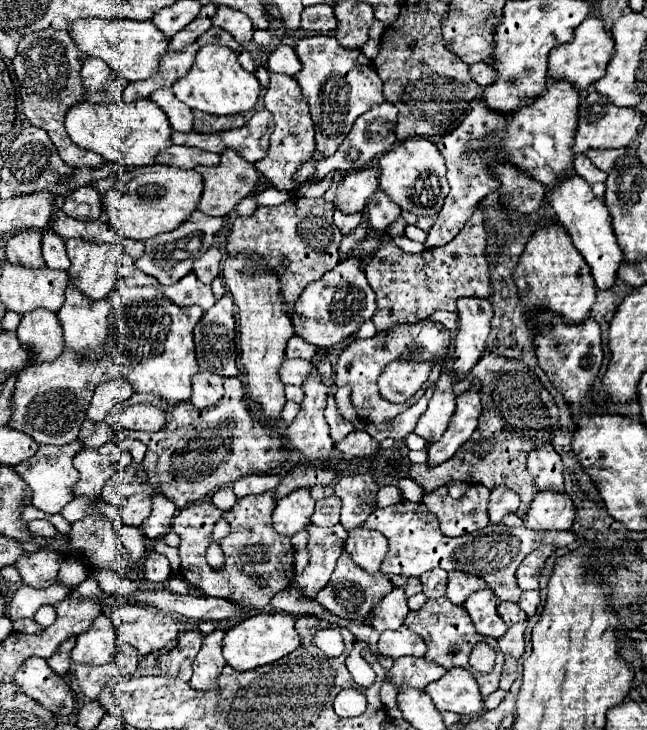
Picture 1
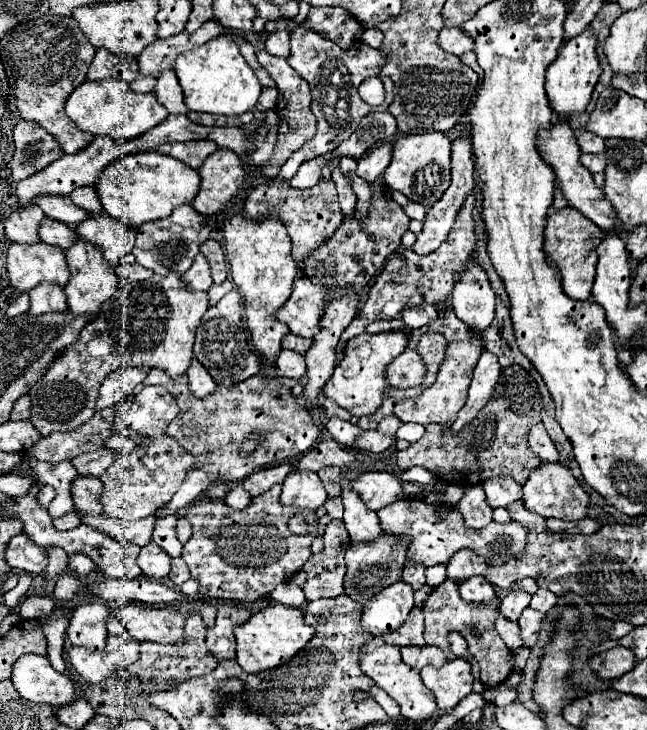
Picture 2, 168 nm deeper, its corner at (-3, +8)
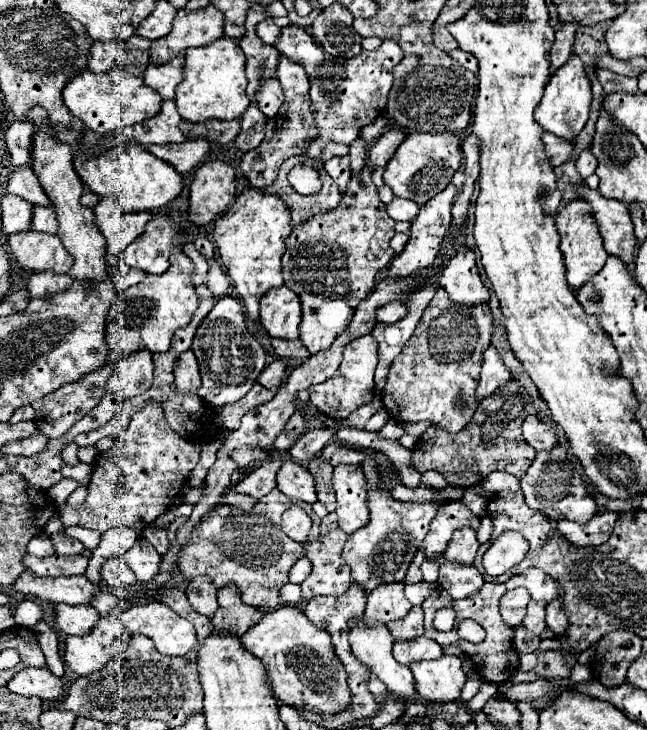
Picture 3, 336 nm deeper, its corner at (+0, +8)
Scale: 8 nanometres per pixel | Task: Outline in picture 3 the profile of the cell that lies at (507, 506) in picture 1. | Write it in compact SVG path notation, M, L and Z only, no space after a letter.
M492 472L488 478L484 478L482 486L484 486L484 490L490 492L490 494L498 494L498 492L502 492L502 490L508 490L508 492L520 490L518 478L516 478L516 476L508 476L506 472Z

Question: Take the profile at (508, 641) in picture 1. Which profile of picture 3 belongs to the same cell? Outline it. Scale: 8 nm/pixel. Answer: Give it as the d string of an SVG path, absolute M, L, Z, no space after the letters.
M530 602L530 604L528 604L528 614L526 614L526 618L524 618L526 630L530 630L530 632L534 632L534 634L540 634L540 632L546 630L544 608L546 608L546 602Z

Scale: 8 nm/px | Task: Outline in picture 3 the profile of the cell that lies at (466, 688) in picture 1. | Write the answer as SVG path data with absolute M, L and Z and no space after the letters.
M442 656L430 662L410 664L416 692L428 702L454 702L460 698L460 690L466 682L462 662L458 656Z

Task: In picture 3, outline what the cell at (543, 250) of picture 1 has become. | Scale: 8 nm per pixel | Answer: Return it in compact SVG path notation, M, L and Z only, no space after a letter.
M574 200L574 202L566 204L556 214L556 228L560 234L560 250L562 250L564 264L566 264L568 284L574 290L578 290L582 284L586 284L586 280L590 280L594 274L598 274L602 270L602 266L606 264L606 258L608 258L608 254L602 246L602 236L598 232L596 220L592 216L592 208L586 204L586 200Z

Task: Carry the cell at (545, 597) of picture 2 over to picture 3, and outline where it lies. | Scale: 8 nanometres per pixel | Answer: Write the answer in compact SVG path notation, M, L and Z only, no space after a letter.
M558 600L548 604L548 608L546 608L546 624L554 632L556 638L564 638L566 636L568 616L566 616L566 612L564 612L564 608L562 608L562 604Z

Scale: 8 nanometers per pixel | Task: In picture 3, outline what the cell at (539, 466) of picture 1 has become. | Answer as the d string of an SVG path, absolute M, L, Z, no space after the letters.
M532 414L532 416L528 416L528 418L524 420L522 432L524 432L526 442L528 442L536 452L540 452L540 450L552 450L552 448L556 446L556 442L558 442L556 432L554 432L552 428L548 428L548 426L542 422L542 418L536 416L536 414Z

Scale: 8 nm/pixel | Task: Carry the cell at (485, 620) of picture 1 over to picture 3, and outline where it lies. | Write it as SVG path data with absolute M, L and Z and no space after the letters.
M444 560L440 564L438 584L444 590L448 590L450 596L456 600L456 598L464 598L464 596L478 592L480 586L484 584L484 580L482 580L482 574L474 566Z

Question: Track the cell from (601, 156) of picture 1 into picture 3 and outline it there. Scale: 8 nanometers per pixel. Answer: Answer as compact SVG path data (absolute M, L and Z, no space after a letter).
M548 132L542 136L542 140L544 140L544 150L548 152L548 160L552 166L560 166L566 160L570 160L570 156L574 152L574 142L560 140L558 136L548 134Z

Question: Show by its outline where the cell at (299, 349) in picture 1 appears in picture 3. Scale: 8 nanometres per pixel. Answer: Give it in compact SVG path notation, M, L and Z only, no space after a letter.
M272 340L272 348L276 352L276 356L282 358L296 358L296 360L306 360L310 356L310 352L304 348L304 344L300 344L300 340L288 342L288 340Z

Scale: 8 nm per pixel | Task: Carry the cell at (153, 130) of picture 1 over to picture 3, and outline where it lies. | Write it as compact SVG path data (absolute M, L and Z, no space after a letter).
M114 68L102 74L94 74L92 70L84 70L74 76L62 90L64 104L70 108L74 116L78 116L86 128L94 130L96 134L108 134L138 122L144 122L156 112L160 112L162 98L156 90L148 88L142 78L132 76L124 68Z

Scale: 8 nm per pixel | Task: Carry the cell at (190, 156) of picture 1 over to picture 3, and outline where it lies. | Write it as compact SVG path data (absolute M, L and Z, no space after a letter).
M198 138L198 140L184 140L184 142L178 142L178 144L162 144L162 146L148 146L148 150L168 162L176 172L184 174L184 172L190 172L192 168L200 166L204 162L204 156L208 154L208 148L210 144L204 140L204 138Z

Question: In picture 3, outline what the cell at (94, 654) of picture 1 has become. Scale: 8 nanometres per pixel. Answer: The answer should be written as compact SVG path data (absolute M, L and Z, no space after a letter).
M56 604L54 606L56 612L56 626L70 636L84 636L88 634L96 620L100 618L98 610L90 604L80 604L80 606L68 606L68 604Z

